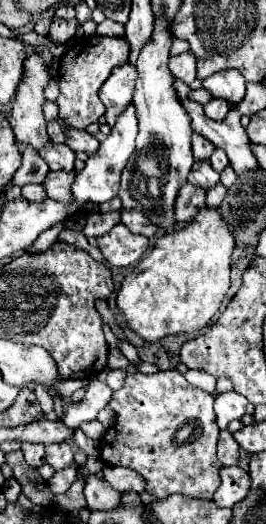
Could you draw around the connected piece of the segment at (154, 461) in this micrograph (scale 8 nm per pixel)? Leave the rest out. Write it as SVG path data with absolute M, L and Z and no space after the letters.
M176 369L154 375L134 373L126 377L122 389L114 391L108 407L116 413L114 427L100 439L100 457L108 465L132 467L146 479L146 491L158 499L180 493L190 499L212 499L220 487L220 461L216 457L218 425L214 415L214 395L192 387Z

